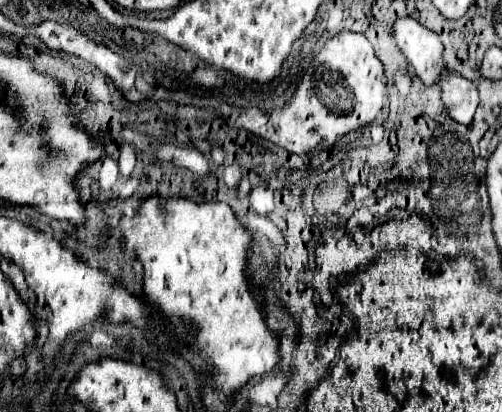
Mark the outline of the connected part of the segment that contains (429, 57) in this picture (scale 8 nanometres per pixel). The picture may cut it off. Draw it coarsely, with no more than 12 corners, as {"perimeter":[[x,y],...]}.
{"perimeter":[[397,17],[393,37],[415,73],[437,83],[441,39],[413,17]]}

